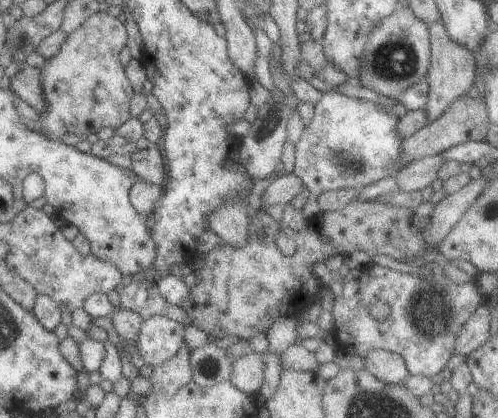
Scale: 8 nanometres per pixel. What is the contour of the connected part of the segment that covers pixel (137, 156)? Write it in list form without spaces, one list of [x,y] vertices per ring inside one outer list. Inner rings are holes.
[[[158,145],[135,150],[131,154],[131,164],[129,164],[128,169],[145,182],[152,185],[163,185],[166,170]]]

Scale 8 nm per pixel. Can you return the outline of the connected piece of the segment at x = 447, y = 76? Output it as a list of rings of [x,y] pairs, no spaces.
[[[441,21],[429,23],[426,27],[428,28],[430,57],[428,69],[424,76],[428,86],[428,93],[423,109],[427,120],[434,121],[461,95],[473,92],[476,64],[474,62],[473,52],[453,42],[447,36],[445,27],[442,25]]]

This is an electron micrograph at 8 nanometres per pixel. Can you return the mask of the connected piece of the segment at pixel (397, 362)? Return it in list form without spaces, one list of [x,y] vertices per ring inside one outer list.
[[[383,349],[370,350],[363,357],[363,364],[363,368],[372,374],[373,378],[388,385],[401,384],[409,375],[401,356]]]

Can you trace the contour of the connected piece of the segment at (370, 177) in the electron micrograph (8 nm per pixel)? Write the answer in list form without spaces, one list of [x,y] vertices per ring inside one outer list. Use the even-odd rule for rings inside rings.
[[[327,91],[322,93],[317,103],[313,105],[313,114],[311,115],[311,120],[304,125],[303,130],[298,137],[297,141],[294,144],[294,158],[293,158],[293,173],[299,180],[303,183],[303,186],[307,188],[307,200],[305,202],[305,206],[303,206],[303,212],[305,218],[311,218],[313,214],[317,214],[319,208],[317,208],[317,204],[315,204],[315,198],[319,195],[320,192],[324,190],[337,190],[344,189],[349,187],[364,187],[365,185],[371,184],[380,178],[385,178],[385,176],[394,176],[394,174],[403,166],[401,162],[398,160],[398,152],[400,149],[400,144],[402,138],[397,136],[395,128],[395,123],[398,121],[396,116],[387,114],[378,108],[377,104],[372,103],[370,101],[366,101],[365,99],[356,99],[349,98],[345,95],[340,95],[334,93],[333,91]]]

